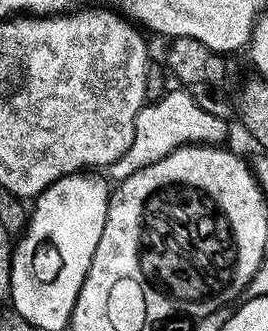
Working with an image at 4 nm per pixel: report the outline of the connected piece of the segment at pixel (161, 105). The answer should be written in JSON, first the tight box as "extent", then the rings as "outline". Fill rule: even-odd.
{"extent":[110,90,229,182],"outline":[[[185,90],[165,91],[160,100],[145,103],[135,118],[134,136],[126,152],[119,156],[110,166],[111,179],[119,182],[130,178],[138,170],[166,158],[176,148],[183,148],[185,144],[207,144],[216,146],[228,132],[229,121],[222,117],[215,117],[202,110],[195,104],[191,93]]]}

